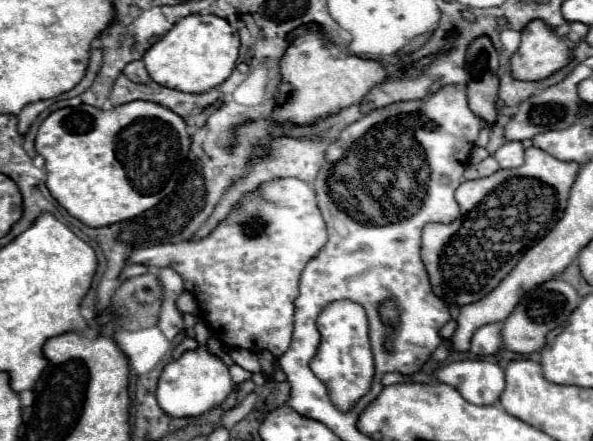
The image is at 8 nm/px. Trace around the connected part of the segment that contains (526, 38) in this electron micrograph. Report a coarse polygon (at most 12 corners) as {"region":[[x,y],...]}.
{"region":[[536,19],[510,57],[518,81],[546,79],[570,63],[564,37]]}

